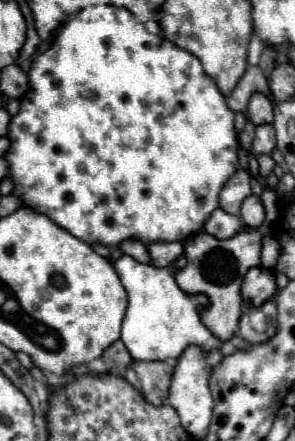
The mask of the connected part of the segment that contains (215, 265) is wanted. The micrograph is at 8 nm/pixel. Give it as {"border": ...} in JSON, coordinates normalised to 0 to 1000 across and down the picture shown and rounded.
{"border":[[[895,506],[881,515],[827,515],[827,524],[807,524],[780,542],[732,542],[698,528],[664,528],[644,542],[624,546],[624,578],[631,578],[631,605],[597,619],[603,651],[637,669],[698,669],[705,692],[671,696],[678,723],[705,741],[719,760],[732,760],[746,773],[773,773],[814,728],[814,646],[827,637],[827,624],[841,610],[881,601],[881,574],[888,574],[888,542],[915,528],[915,506]]]}

